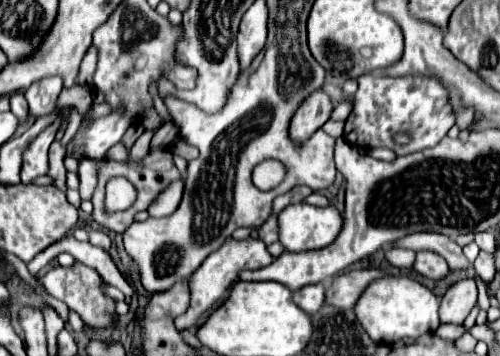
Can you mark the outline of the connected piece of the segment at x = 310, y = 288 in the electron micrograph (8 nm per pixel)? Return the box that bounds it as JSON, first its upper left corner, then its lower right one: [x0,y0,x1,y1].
[294,283,326,313]

